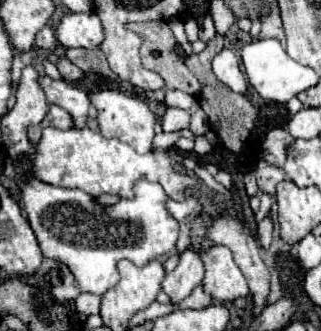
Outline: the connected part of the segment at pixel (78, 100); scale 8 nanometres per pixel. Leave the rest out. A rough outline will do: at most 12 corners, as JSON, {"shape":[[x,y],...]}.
{"shape":[[41,76],[49,104],[73,118],[73,128],[85,128],[89,100],[77,86]]}

